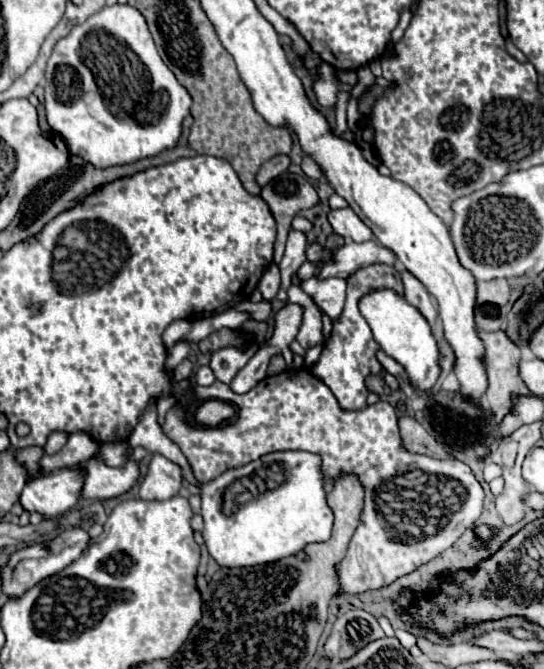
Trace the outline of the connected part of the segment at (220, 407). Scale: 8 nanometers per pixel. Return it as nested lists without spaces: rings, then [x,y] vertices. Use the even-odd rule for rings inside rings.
[[[211,399],[211,403],[203,403],[199,411],[195,411],[195,421],[207,427],[215,427],[215,423],[225,423],[235,415],[235,409],[229,403],[219,403]]]

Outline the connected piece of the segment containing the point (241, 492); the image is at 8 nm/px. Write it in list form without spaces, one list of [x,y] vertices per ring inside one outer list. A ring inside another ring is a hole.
[[[273,451],[243,467],[227,469],[217,479],[201,485],[201,517],[203,539],[209,555],[221,567],[249,567],[259,563],[273,563],[287,555],[295,555],[309,543],[321,543],[331,537],[333,511],[327,503],[325,475],[321,457],[309,451]]]

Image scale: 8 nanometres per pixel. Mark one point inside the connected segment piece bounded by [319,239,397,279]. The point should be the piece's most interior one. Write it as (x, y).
(350, 258)

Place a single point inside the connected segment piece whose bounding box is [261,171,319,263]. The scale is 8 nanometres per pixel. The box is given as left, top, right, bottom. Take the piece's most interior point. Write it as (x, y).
(289, 193)

